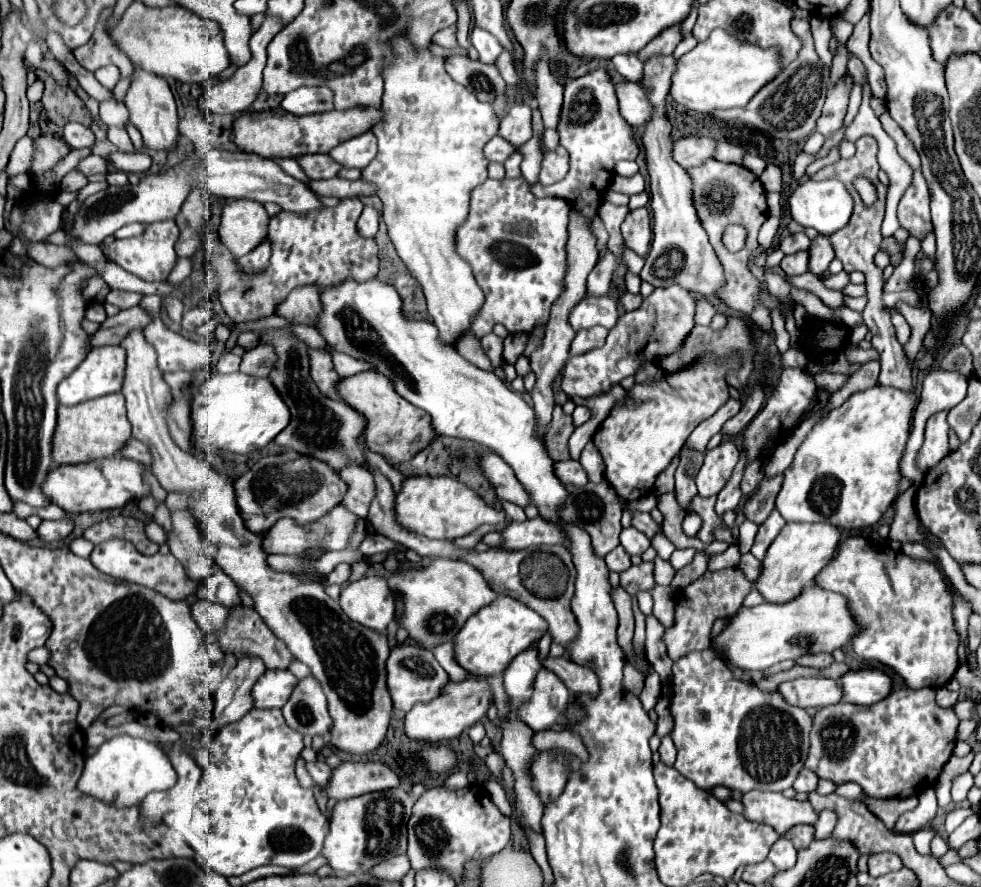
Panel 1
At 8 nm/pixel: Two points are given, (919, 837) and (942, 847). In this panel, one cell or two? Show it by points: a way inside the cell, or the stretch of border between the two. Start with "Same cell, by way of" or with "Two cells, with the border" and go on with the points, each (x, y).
Two cells, with the border (930, 827), (930, 830), (934, 832), (934, 839), (931, 843), (932, 855)

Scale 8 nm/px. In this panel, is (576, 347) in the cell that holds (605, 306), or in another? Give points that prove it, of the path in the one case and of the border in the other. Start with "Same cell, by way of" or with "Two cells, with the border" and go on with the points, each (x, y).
Two cells, with the border (576, 332), (578, 332), (578, 330), (593, 328), (599, 325), (601, 327), (609, 329)

